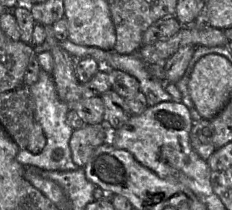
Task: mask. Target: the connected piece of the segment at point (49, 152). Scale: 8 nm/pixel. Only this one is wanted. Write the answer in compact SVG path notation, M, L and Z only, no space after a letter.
M41 68L38 80L30 86L30 93L34 100L34 118L44 130L46 145L39 154L33 154L27 149L20 149L16 155L17 161L24 167L35 166L46 171L75 171L79 169L80 167L72 160L69 146L69 140L74 131L67 121L67 112L70 106L59 98L52 76Z

